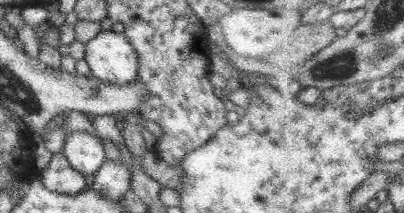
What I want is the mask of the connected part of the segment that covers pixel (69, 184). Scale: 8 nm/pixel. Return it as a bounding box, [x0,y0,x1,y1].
[38,151,90,194]

